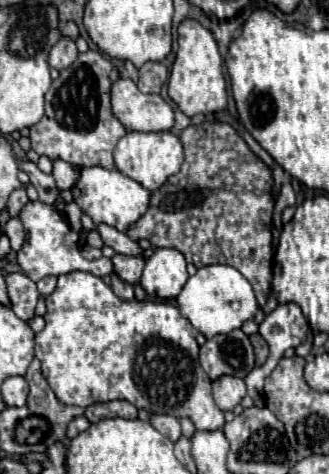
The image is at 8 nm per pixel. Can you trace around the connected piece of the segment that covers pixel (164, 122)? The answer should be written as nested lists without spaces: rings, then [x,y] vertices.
[[[132,79],[112,85],[112,111],[128,131],[170,131],[172,107],[156,93],[140,93]]]

